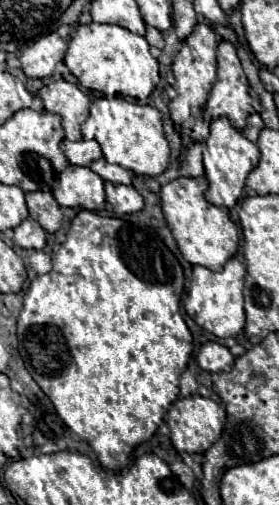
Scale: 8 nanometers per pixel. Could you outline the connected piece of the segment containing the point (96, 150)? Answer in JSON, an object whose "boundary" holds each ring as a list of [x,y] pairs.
{"boundary":[[[63,139],[61,143],[61,151],[65,153],[65,157],[69,159],[71,165],[81,165],[81,167],[89,167],[95,159],[101,159],[101,147],[97,141],[67,141]]]}

